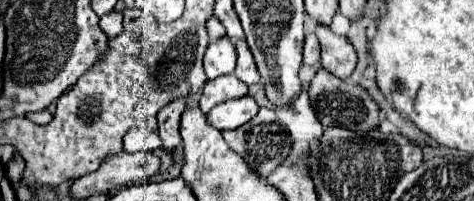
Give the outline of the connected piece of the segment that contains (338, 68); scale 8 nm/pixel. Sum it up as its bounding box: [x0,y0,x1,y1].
[316,25,356,81]

